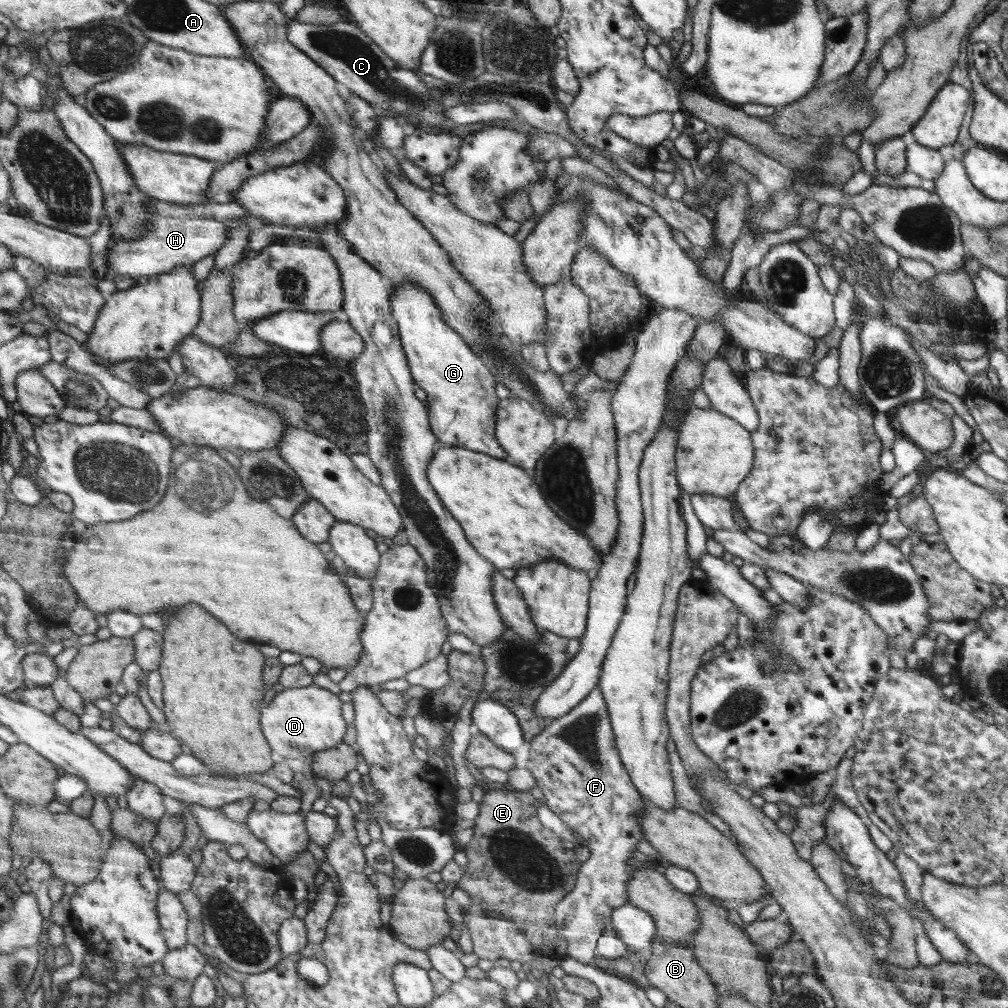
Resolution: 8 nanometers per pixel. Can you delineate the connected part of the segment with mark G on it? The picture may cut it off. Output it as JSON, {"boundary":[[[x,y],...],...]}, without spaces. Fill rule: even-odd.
{"boundary":[[[408,282],[393,290],[389,302],[414,380],[426,392],[434,434],[452,447],[464,447],[505,460],[508,453],[494,438],[500,406],[494,392],[494,374],[470,350],[471,346],[462,340],[461,334],[445,321],[440,307],[424,288]]]}

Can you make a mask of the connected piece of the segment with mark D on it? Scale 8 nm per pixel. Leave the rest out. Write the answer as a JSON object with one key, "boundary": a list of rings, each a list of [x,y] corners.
{"boundary":[[[315,683],[304,688],[286,689],[276,694],[268,708],[262,710],[261,729],[269,745],[273,746],[274,752],[281,759],[313,756],[316,750],[321,752],[333,749],[342,743],[346,734],[342,704],[338,695],[316,686]]]}

